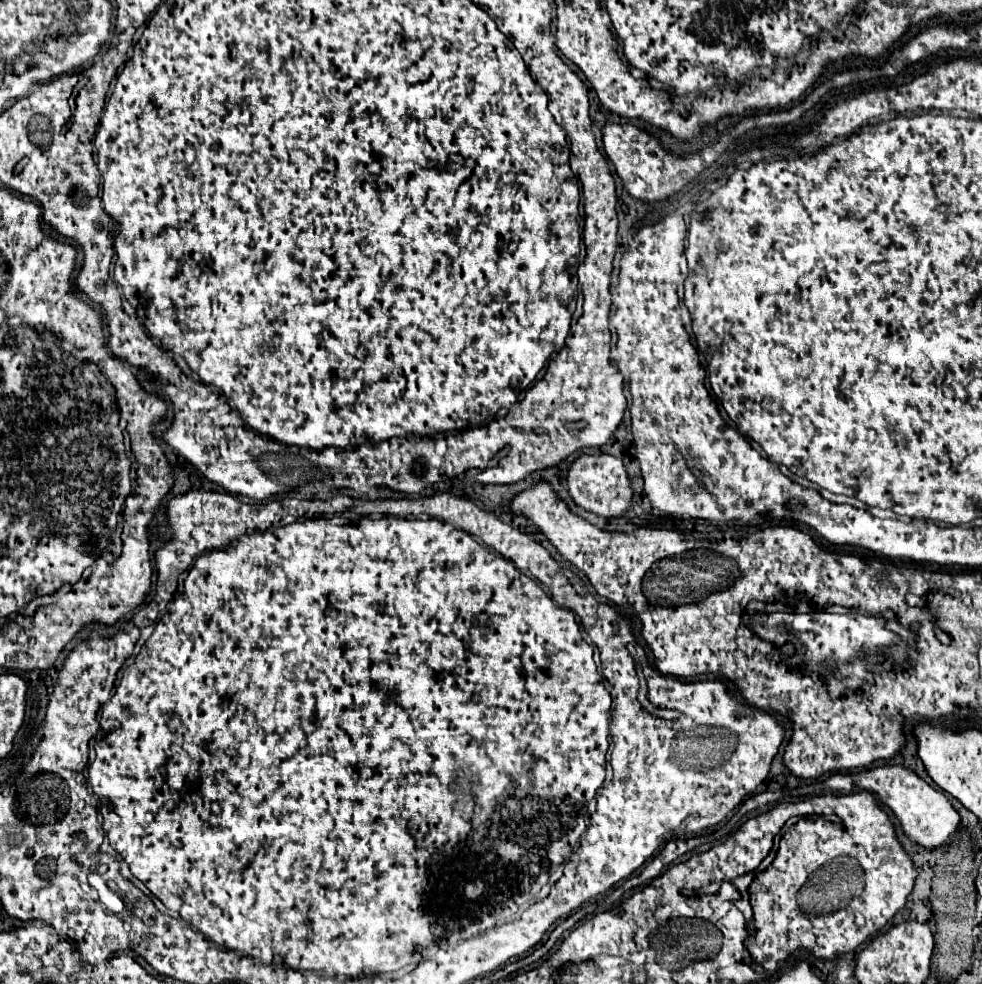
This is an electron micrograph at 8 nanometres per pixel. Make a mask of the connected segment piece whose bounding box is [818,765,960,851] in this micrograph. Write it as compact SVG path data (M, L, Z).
M902 765L876 767L870 771L864 771L856 777L854 775L834 775L830 779L818 783L818 791L850 791L850 789L872 791L884 805L888 805L892 809L892 813L900 821L904 835L928 851L938 849L960 827L960 815L956 813L952 803L946 799L946 795L932 789L924 779L920 779L914 771L910 771Z

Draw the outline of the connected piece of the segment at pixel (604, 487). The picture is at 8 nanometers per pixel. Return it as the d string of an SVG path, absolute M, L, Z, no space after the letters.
M580 455L568 471L568 491L574 499L576 505L588 509L594 507L594 511L602 517L620 517L626 513L626 509L630 507L630 499L632 499L632 487L630 487L630 479L626 473L626 467L622 463L622 459L614 457L614 455Z

